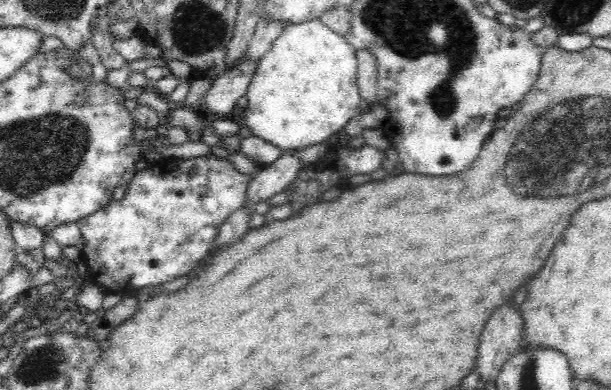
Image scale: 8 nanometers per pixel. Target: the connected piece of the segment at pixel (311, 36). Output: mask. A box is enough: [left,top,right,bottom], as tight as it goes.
[244,17,360,150]

